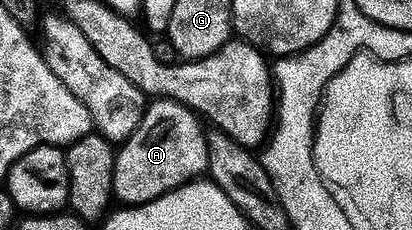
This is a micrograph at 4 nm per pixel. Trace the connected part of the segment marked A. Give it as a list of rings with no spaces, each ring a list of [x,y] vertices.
[[[156,98],[139,128],[118,152],[114,198],[128,207],[144,207],[179,187],[202,180],[211,169],[208,134],[204,120],[190,107],[176,99]]]

